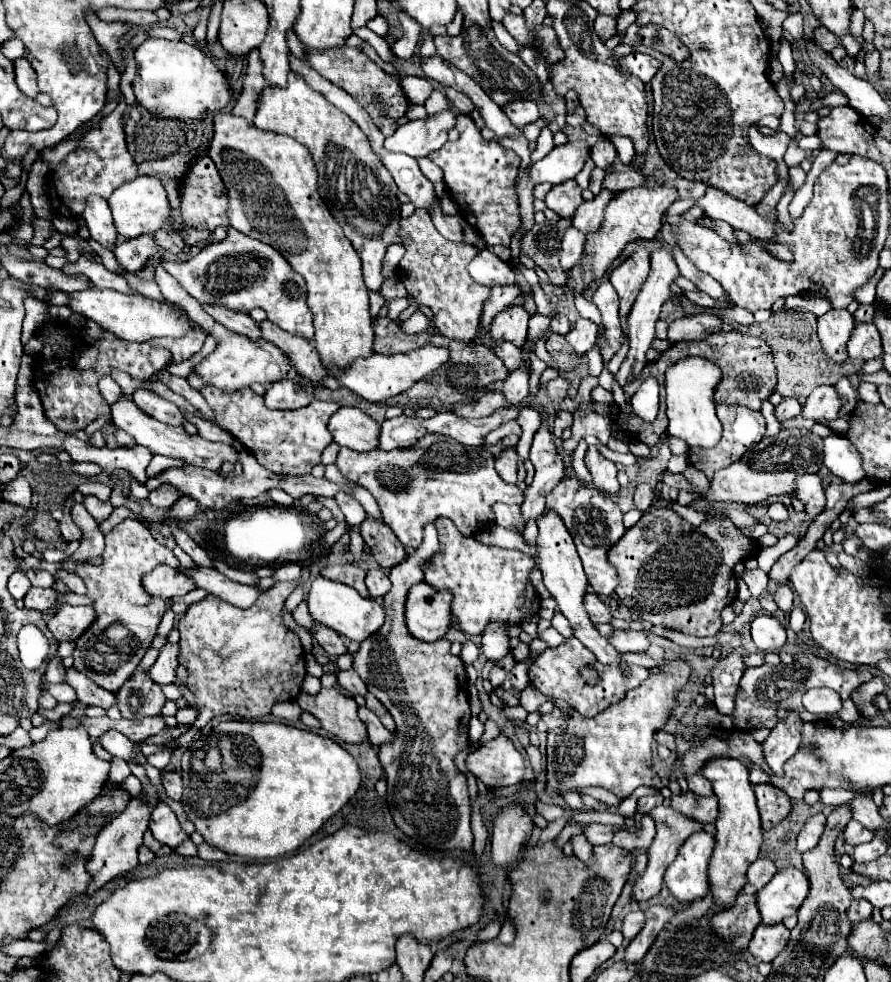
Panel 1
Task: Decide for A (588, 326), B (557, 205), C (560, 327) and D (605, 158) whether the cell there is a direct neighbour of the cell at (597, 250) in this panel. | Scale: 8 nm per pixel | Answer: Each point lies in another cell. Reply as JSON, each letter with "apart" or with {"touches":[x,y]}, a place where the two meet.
{"A":"apart","B":"apart","C":"apart","D":"apart"}

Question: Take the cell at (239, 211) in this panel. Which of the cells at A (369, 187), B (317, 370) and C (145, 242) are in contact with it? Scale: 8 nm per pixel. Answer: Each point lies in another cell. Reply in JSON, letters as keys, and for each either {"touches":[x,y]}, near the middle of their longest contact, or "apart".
{"A":{"touches":[321,196]},"B":{"touches":[317,352]},"C":"apart"}

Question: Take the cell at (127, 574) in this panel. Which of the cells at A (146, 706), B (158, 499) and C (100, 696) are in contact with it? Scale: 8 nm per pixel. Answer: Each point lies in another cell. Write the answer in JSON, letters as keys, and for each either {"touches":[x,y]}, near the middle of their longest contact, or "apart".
{"A":{"touches":[126,680]},"B":"apart","C":{"touches":[93,681]}}

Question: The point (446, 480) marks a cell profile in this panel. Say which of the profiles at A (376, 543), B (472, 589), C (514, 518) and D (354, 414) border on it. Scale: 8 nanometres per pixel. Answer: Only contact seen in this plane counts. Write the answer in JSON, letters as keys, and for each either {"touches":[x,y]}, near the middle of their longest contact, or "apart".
{"A":{"touches":[395,534]},"B":{"touches":[454,524]},"C":{"touches":[501,502]},"D":{"touches":[357,450]}}

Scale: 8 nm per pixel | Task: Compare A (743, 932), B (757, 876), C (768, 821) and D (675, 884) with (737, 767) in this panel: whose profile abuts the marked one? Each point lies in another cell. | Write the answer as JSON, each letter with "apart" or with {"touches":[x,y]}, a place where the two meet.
{"A":{"touches":[731,905]},"B":{"touches":[747,868]},"C":{"touches":[758,808]},"D":{"touches":[709,861]}}

